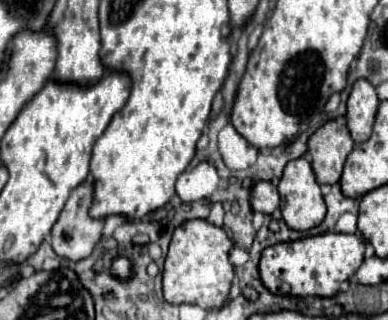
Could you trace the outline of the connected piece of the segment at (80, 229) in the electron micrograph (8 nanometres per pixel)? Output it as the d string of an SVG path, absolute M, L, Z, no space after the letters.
M87 179L77 189L73 189L71 197L67 199L67 203L65 203L65 207L63 207L59 219L57 219L57 223L51 229L51 245L53 245L53 251L59 257L65 257L65 259L71 259L71 261L85 259L85 257L91 255L91 251L99 243L105 219L95 219L95 217L89 215L91 203L93 203L93 181Z

